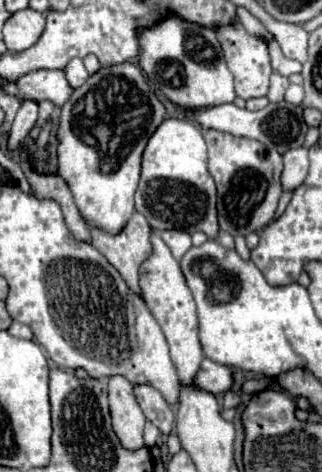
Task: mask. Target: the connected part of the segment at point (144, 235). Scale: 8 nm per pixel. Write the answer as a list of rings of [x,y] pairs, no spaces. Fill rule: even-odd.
[[[139,212],[131,216],[127,228],[123,228],[121,234],[113,236],[97,228],[91,230],[93,246],[107,258],[113,268],[117,268],[117,272],[123,276],[123,280],[135,294],[141,294],[139,266],[149,258],[153,250],[149,236],[151,226]]]

